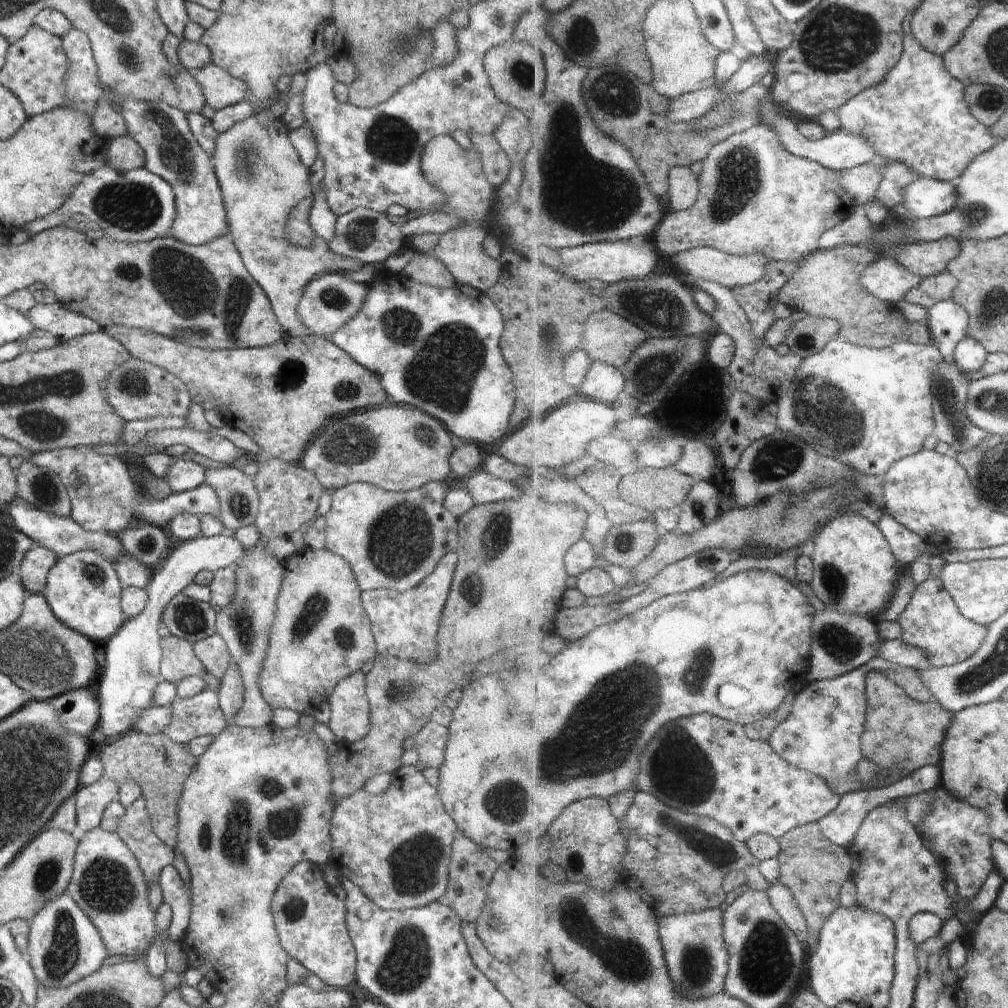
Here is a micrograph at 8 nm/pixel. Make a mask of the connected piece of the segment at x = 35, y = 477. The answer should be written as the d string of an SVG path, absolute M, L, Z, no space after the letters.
M25 459L15 474L17 494L42 512L68 518L71 502L60 476Z

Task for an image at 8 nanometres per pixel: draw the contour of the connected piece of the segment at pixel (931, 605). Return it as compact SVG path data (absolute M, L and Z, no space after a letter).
M948 554L927 559L931 574L924 582L917 585L912 603L899 621L903 629L901 639L910 646L924 650L930 664L936 667L948 667L972 658L980 648L983 648L989 632L988 627L967 618L952 594L945 588L943 572L950 559L951 556Z

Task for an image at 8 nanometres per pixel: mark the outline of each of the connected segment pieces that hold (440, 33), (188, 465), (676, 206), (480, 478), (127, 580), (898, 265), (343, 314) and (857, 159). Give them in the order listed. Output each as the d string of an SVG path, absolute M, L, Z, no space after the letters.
M448 20L438 22L432 30L432 40L434 48L432 50L429 66L444 66L450 64L456 54L458 54L458 44L456 44L456 26Z
M184 457L176 458L175 464L170 468L168 474L162 477L162 480L166 480L172 493L195 490L205 484L203 464L187 460Z
M676 166L671 173L670 193L667 203L670 210L689 210L700 198L699 175L688 166Z
M481 470L474 472L468 478L462 478L461 481L464 490L472 496L475 505L516 500L524 493L520 492L514 484L494 478L492 474Z
M122 550L122 554L113 562L116 575L124 588L140 588L146 590L151 581L154 570L144 566L138 558L134 558L130 552Z
M898 257L882 258L864 272L864 287L875 297L890 303L907 301L908 294L919 288L924 279L906 268Z
M330 272L322 274L308 282L304 294L298 302L298 318L310 330L308 336L322 336L329 338L338 328L342 328L356 312L360 312L366 300L366 288L369 283L358 283L350 280L350 273Z
M772 96L764 99L762 102L762 116L764 116L764 123L769 124L780 134L780 140L782 140L782 144L788 152L818 162L832 170L840 171L854 169L859 165L866 165L879 160L878 150L874 148L874 144L870 140L866 140L864 136L858 136L856 133L847 133L841 130L829 134L826 138L818 141L806 138L802 132L799 132L796 123L776 112L775 105L776 103Z

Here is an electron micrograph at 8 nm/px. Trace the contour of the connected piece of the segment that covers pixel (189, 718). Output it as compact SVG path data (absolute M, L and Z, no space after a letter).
M204 690L192 698L176 698L170 706L170 714L170 724L162 734L177 744L186 745L194 738L208 734L216 737L228 726L214 691Z

